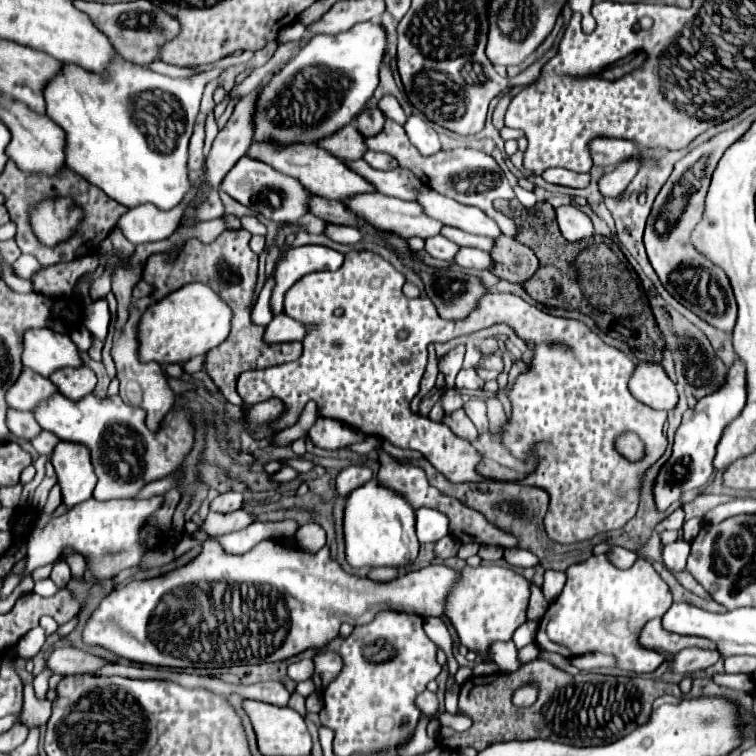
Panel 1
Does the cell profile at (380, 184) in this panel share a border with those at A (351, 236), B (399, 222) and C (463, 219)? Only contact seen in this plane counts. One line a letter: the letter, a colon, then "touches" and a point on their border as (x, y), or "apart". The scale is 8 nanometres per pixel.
A: apart
B: touches (393, 196)
C: touches (418, 191)

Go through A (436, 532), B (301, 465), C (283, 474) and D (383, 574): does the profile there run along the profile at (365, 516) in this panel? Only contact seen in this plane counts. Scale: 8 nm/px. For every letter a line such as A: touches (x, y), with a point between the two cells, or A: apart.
A: touches (415, 530)
B: apart
C: apart
D: touches (385, 566)

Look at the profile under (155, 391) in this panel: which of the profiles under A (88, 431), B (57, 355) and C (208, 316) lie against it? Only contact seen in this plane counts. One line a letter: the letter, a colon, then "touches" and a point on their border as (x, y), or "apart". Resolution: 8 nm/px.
A: touches (145, 414)
B: apart
C: touches (137, 347)

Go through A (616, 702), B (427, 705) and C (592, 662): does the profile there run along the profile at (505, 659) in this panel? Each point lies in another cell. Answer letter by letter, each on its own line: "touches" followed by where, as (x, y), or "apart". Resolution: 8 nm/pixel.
A: touches (512, 671)
B: apart
C: apart

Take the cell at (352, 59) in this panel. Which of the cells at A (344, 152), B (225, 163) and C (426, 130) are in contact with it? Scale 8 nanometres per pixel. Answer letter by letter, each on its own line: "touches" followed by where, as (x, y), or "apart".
A: touches (335, 132)
B: touches (254, 116)
C: apart

